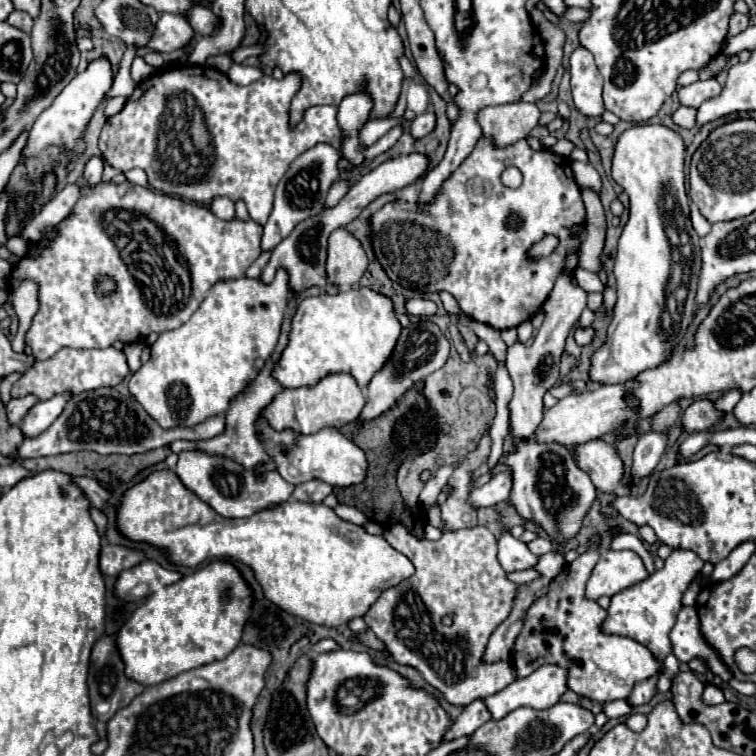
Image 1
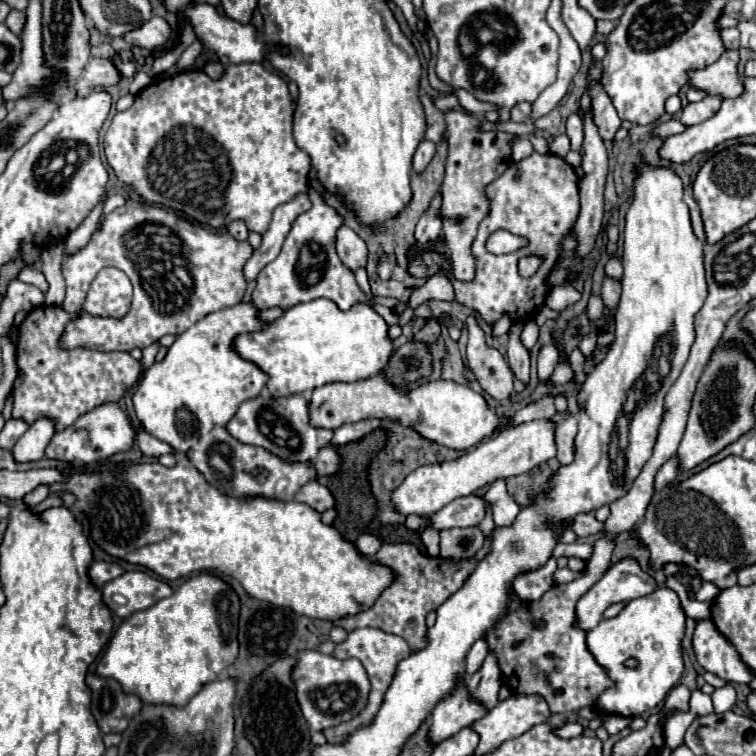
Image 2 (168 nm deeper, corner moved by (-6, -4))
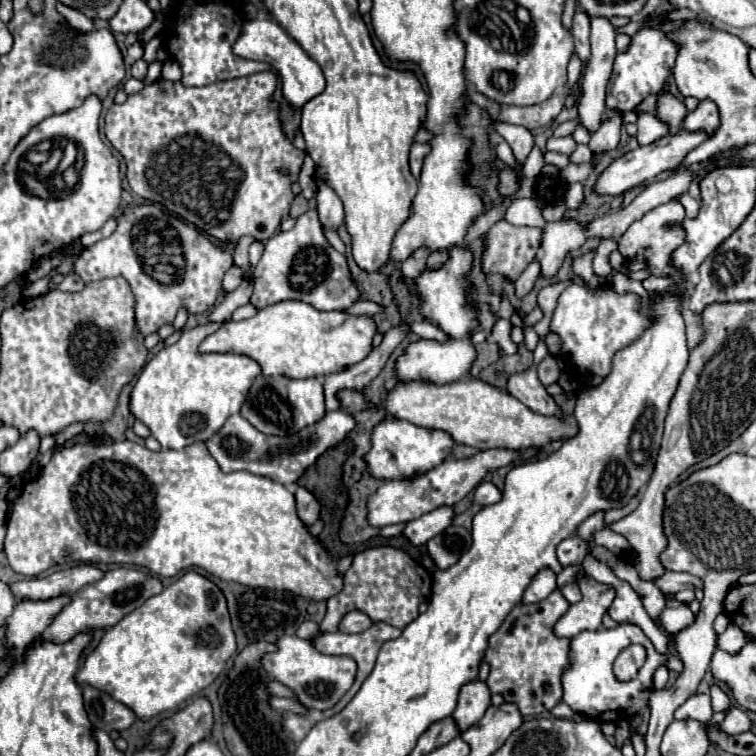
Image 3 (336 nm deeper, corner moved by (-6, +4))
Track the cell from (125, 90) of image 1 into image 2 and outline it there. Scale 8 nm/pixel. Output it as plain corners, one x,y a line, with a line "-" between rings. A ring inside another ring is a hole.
153,16
151,20
147,20
137,30
127,32
123,36
123,40
129,46
137,46
137,48
145,48
145,50
155,50
155,48
163,48
171,40
171,34
173,32
169,30
169,24
163,18

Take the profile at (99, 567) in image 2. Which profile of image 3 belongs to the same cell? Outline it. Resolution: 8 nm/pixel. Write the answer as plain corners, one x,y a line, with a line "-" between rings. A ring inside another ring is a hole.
79,564
73,568
65,568
59,572
53,572
45,578
29,578
11,584
11,590
17,600
29,598
29,600
47,600
61,594
73,594
81,590
85,584
93,584
101,580
105,572
93,564

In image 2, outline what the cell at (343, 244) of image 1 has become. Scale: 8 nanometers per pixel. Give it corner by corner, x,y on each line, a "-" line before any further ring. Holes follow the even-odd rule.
341,226
337,230
337,254
347,268
355,270
359,266
365,266
367,246
351,228

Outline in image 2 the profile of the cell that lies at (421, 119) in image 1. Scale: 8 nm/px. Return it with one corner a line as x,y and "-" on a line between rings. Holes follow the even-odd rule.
423,140
419,146
417,146
417,150
415,150
415,156
413,156
413,172
415,174
421,174
425,168
427,168
427,164
433,160
433,156
435,156
435,148
437,148
437,144
435,142
429,142
429,140

